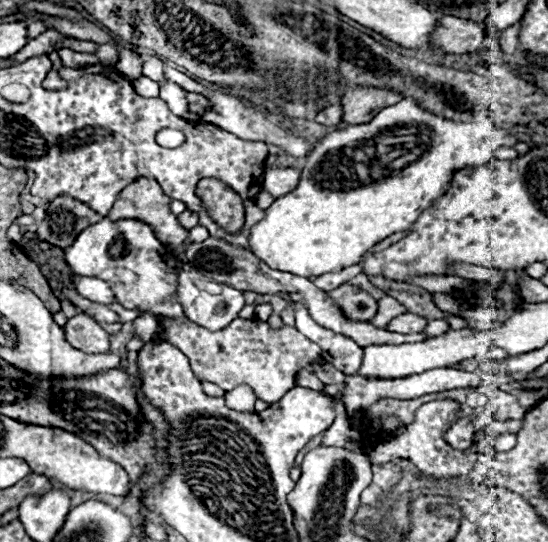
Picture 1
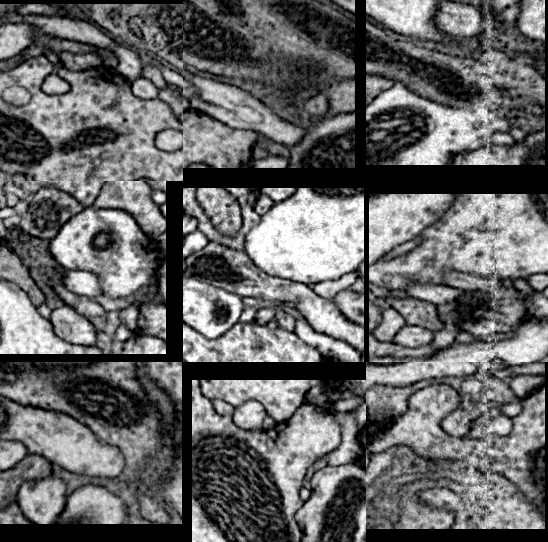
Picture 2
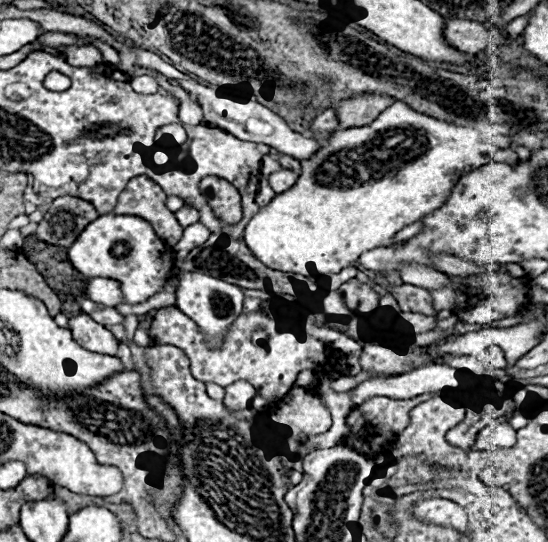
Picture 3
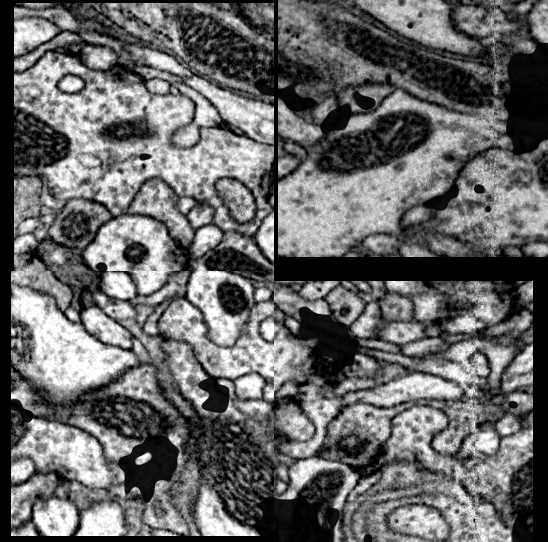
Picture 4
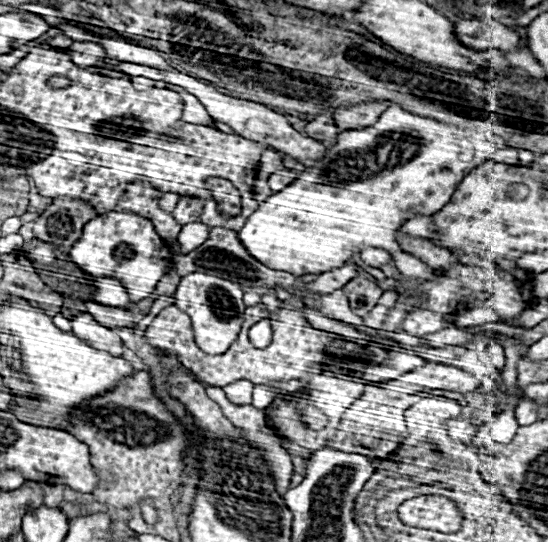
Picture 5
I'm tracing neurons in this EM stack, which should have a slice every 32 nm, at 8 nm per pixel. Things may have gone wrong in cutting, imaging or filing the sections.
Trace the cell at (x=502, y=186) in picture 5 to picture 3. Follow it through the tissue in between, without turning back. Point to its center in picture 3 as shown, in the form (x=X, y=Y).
(x=499, y=214)

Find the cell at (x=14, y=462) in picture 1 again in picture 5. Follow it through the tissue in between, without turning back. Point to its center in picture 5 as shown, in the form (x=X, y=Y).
(x=8, y=481)

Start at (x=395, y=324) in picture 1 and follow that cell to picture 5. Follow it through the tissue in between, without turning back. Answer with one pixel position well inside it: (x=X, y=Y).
(x=419, y=323)

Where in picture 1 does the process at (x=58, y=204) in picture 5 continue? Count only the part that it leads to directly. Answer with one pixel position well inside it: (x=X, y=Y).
(x=66, y=218)

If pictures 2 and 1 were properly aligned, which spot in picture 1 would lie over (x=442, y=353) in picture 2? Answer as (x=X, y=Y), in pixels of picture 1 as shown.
(x=438, y=340)

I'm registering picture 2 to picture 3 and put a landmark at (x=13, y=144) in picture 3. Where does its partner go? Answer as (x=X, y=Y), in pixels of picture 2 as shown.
(x=12, y=147)

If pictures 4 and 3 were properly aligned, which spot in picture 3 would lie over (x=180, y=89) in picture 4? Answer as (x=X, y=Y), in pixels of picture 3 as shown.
(x=166, y=87)

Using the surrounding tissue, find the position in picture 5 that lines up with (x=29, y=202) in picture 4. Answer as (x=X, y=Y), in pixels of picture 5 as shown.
(x=15, y=200)

